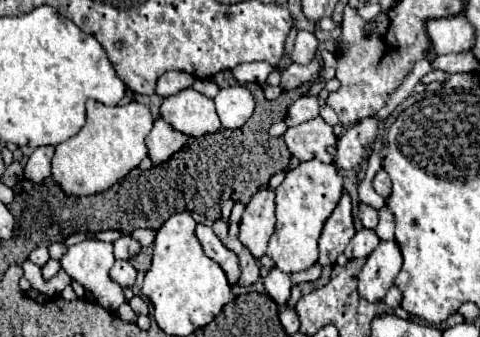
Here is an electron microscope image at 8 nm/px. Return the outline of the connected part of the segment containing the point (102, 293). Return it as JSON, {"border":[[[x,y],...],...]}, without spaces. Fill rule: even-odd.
{"border":[[[84,240],[80,244],[74,244],[68,248],[68,252],[64,254],[64,258],[60,260],[62,268],[76,280],[80,282],[90,300],[98,302],[102,308],[110,310],[110,312],[116,312],[116,308],[122,304],[122,302],[128,302],[122,294],[122,288],[110,278],[110,270],[112,270],[112,264],[114,264],[114,254],[112,254],[112,244],[110,242],[98,242],[98,240]]]}

